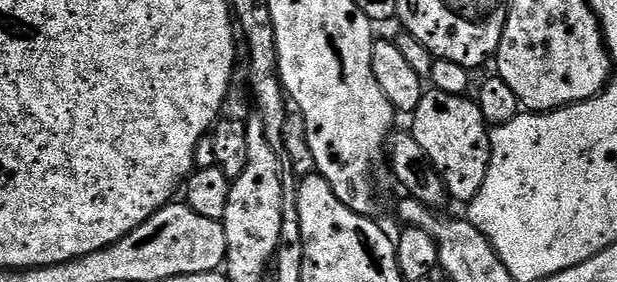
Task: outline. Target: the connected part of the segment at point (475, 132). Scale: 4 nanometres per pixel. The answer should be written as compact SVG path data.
M434 90L424 91L417 110L410 117L409 134L425 150L452 201L470 202L481 190L491 157L491 134L478 103L466 95L454 96Z

